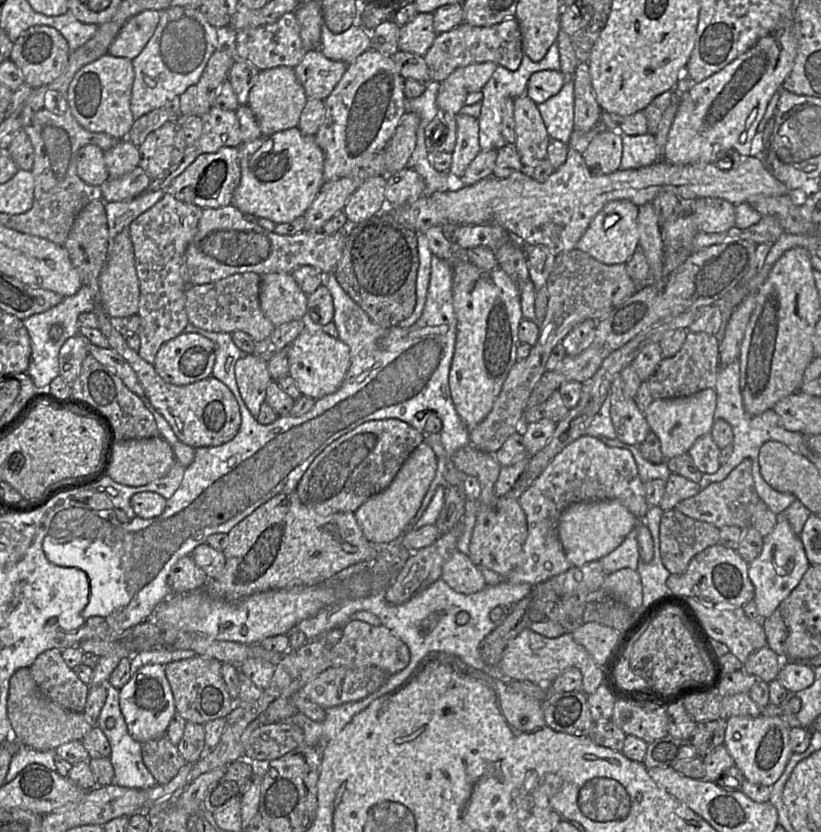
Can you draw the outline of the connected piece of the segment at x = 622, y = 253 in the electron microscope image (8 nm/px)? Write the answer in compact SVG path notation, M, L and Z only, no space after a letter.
M614 200L607 203L591 220L575 249L607 265L626 264L639 247L638 212L639 207L628 200Z

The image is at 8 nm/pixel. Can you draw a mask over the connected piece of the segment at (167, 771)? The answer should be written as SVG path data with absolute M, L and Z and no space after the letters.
M165 736L142 743L141 756L158 784L168 783L186 764L177 745L171 743Z

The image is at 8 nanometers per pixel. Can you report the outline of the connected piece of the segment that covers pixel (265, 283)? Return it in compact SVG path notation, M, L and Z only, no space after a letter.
M291 273L261 276L260 307L275 327L293 320L307 319L307 297Z

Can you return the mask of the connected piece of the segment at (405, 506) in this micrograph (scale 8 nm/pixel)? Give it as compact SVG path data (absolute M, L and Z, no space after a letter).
M421 443L406 459L390 485L365 501L355 512L364 536L373 544L388 546L398 542L418 511L437 469L437 457L430 445Z

